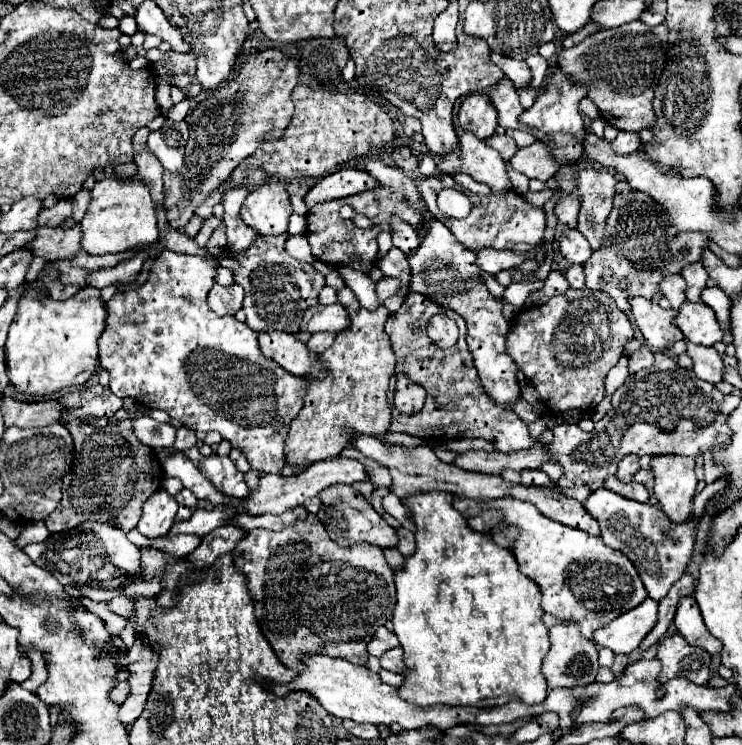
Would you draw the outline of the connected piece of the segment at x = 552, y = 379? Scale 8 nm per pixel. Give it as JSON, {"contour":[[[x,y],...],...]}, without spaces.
{"contour":[[[569,288],[563,296],[549,298],[545,304],[523,308],[513,320],[507,332],[507,352],[525,374],[525,378],[537,388],[541,394],[541,402],[553,412],[567,412],[571,408],[591,412],[605,396],[605,376],[617,364],[623,354],[623,346],[633,338],[633,326],[627,320],[625,312],[621,312],[613,298],[599,290],[573,290]]]}

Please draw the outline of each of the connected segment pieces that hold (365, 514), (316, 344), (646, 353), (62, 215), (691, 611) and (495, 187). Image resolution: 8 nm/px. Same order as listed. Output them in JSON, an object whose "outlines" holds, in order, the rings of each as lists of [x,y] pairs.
{"outlines":[[[[341,484],[329,486],[320,492],[319,498],[323,500],[323,506],[317,516],[323,522],[329,538],[333,538],[333,542],[337,542],[339,546],[345,548],[345,546],[367,542],[367,544],[373,544],[373,546],[379,546],[381,550],[385,550],[385,548],[395,548],[399,544],[397,532],[351,486],[341,486]]],[[[317,332],[311,336],[311,340],[307,342],[309,344],[309,350],[317,352],[317,354],[323,354],[335,340],[335,334],[333,332]]],[[[639,348],[629,356],[629,372],[635,374],[643,368],[651,368],[653,366],[653,352],[649,348]]],[[[60,199],[50,208],[43,208],[39,213],[39,226],[61,226],[62,222],[72,217],[72,199]]],[[[687,596],[685,600],[679,602],[677,614],[675,614],[675,628],[681,636],[687,638],[689,644],[707,650],[709,654],[721,652],[721,642],[717,642],[717,638],[713,638],[709,630],[705,630],[699,606],[693,596]]],[[[463,132],[459,136],[461,154],[447,154],[437,160],[441,172],[465,172],[473,176],[477,182],[483,182],[491,188],[493,194],[507,194],[513,190],[513,184],[507,176],[505,162],[499,158],[497,150],[485,146],[475,134]]]]}

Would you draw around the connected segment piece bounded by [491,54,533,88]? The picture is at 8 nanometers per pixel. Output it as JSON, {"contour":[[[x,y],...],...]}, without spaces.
{"contour":[[[491,54],[493,62],[503,70],[503,74],[517,86],[517,88],[525,88],[531,82],[531,74],[529,74],[529,66],[523,60],[513,60],[513,58],[505,58],[503,54]]]}

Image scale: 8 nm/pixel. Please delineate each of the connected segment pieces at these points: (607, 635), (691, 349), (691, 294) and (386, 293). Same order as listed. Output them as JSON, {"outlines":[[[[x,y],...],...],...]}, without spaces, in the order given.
{"outlines":[[[[647,598],[641,606],[617,616],[613,622],[599,628],[593,634],[593,640],[597,646],[611,648],[615,654],[629,654],[641,644],[655,622],[657,602]]],[[[697,344],[687,346],[687,354],[693,358],[693,372],[697,378],[717,384],[723,380],[723,358],[715,348],[705,348]]],[[[695,262],[695,264],[689,264],[685,266],[685,270],[681,270],[681,276],[685,278],[687,282],[687,288],[685,288],[685,294],[687,294],[687,300],[691,302],[699,302],[699,296],[701,296],[701,290],[705,288],[705,282],[707,282],[707,272],[703,268],[701,262]]],[[[383,278],[381,282],[377,282],[377,296],[383,302],[385,298],[391,298],[399,292],[401,282],[397,282],[397,278]]]]}

